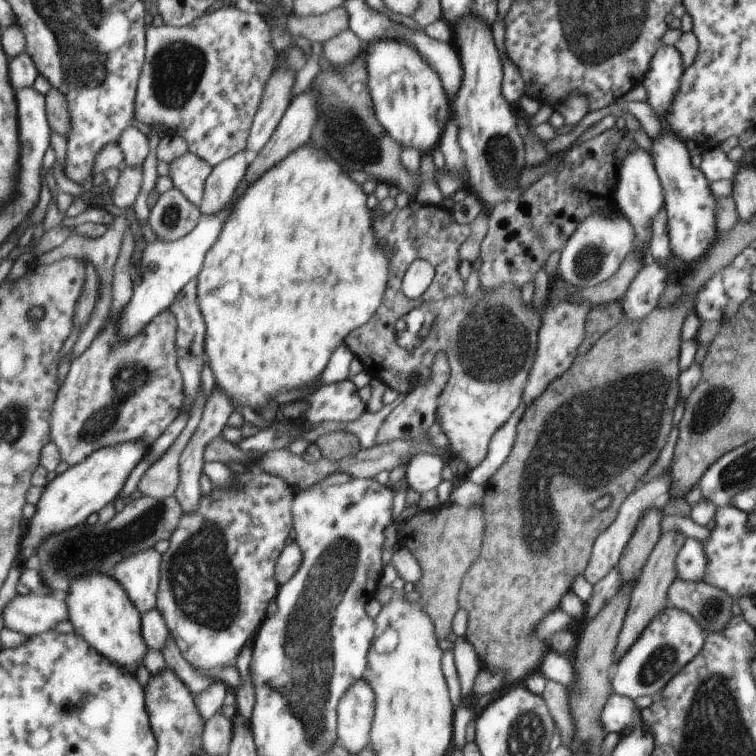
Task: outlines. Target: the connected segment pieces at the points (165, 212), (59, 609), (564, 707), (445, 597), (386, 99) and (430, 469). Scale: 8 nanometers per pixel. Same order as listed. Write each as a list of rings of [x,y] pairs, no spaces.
[[[177,187],[159,196],[148,222],[159,240],[173,242],[187,236],[199,224],[202,212]]]
[[[29,592],[16,594],[2,612],[4,627],[26,634],[43,634],[60,622],[69,621],[69,609],[64,597],[54,593]]]
[[[546,679],[541,698],[544,698],[548,709],[552,713],[552,717],[556,721],[562,745],[567,742],[573,742],[572,728],[574,726],[568,709],[568,694],[566,688],[554,680]]]
[[[453,503],[441,504],[431,512],[418,512],[405,522],[410,526],[415,541],[427,538],[429,548],[409,548],[413,558],[421,566],[422,577],[416,582],[415,588],[420,593],[417,604],[425,609],[436,626],[438,639],[449,638],[452,632],[452,616],[458,609],[458,592],[461,578],[467,566],[476,558],[482,544],[484,533],[484,512],[481,505],[464,507]]]
[[[377,39],[364,44],[367,58],[368,93],[372,94],[376,118],[391,138],[406,147],[416,148],[420,154],[437,145],[441,118],[447,114],[441,92],[440,77],[420,57],[416,47],[397,39]]]
[[[428,452],[415,453],[406,462],[404,478],[408,488],[419,494],[435,488],[441,480],[441,468],[444,464],[440,456]]]

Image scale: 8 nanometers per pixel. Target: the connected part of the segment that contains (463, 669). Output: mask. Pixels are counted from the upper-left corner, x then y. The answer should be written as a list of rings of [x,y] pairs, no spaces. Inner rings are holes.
[[[457,638],[453,643],[452,657],[460,684],[460,696],[465,698],[471,693],[475,676],[481,668],[479,656],[468,639]]]

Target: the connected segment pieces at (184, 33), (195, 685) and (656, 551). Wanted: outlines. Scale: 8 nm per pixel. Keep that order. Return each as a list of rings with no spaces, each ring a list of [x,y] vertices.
[[[224,4],[181,28],[165,22],[160,26],[149,25],[135,118],[148,126],[167,128],[174,135],[183,137],[188,150],[213,168],[236,152],[245,150],[252,121],[276,59],[272,35],[263,18],[252,11],[237,9],[235,5]]]
[[[171,634],[165,643],[165,647],[162,648],[164,652],[167,668],[173,669],[179,678],[188,684],[188,687],[192,690],[193,694],[199,694],[203,692],[209,683],[214,683],[212,679],[208,678],[208,674],[202,675],[200,670],[197,670],[182,653],[179,648],[176,638]]]
[[[665,531],[659,535],[631,590],[623,628],[620,630],[619,639],[616,641],[615,661],[618,661],[618,658],[627,652],[629,645],[635,642],[635,638],[639,636],[645,625],[648,625],[650,620],[667,606],[667,590],[669,590],[676,578],[676,554],[679,553],[680,548],[684,545],[685,539],[686,537],[679,531]]]

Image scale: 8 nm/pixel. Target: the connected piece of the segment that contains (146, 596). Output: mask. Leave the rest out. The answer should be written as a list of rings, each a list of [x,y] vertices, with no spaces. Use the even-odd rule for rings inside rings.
[[[155,548],[133,553],[116,564],[113,576],[123,583],[142,614],[157,608],[162,579],[162,556]]]

